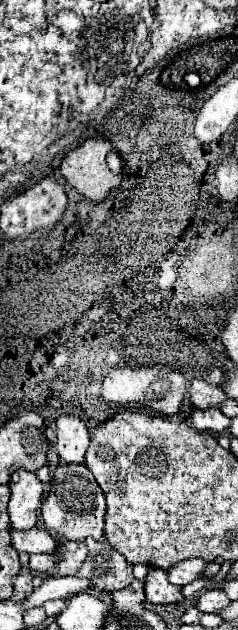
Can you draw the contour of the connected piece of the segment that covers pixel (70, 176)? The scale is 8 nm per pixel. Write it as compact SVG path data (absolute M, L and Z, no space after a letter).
M90 137L64 155L60 173L68 185L90 201L104 201L106 195L122 181L120 173L112 173L106 165L106 153L112 145L106 139Z

